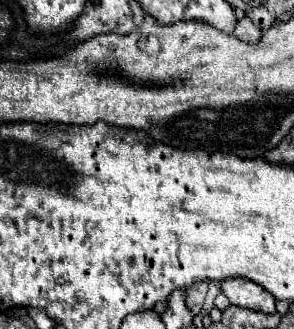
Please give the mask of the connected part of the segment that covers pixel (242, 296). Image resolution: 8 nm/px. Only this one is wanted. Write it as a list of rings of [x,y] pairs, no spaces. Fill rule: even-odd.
[[[228,277],[222,281],[222,291],[232,305],[256,309],[262,313],[276,311],[274,297],[270,297],[266,289],[260,289],[260,285],[254,285],[254,281],[246,281],[246,277]]]

